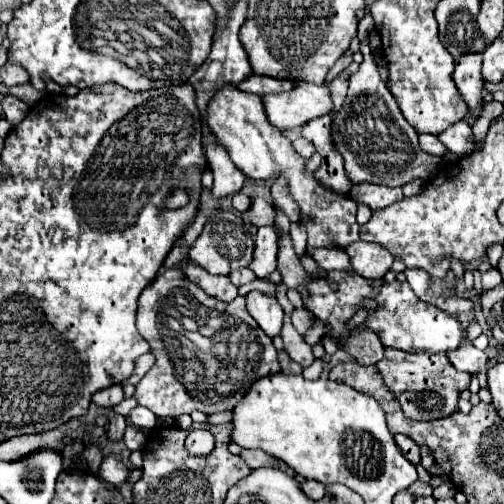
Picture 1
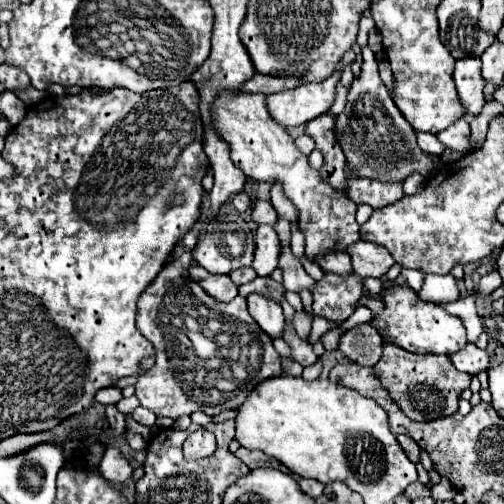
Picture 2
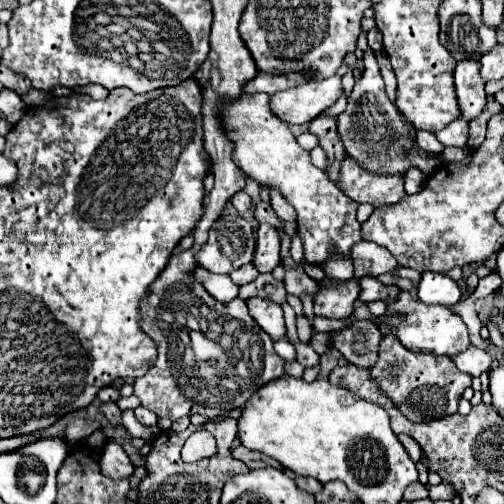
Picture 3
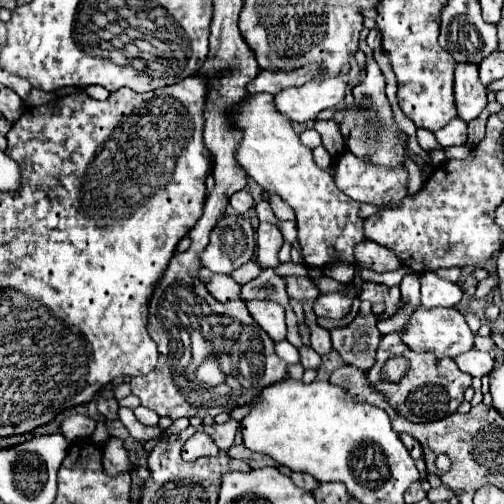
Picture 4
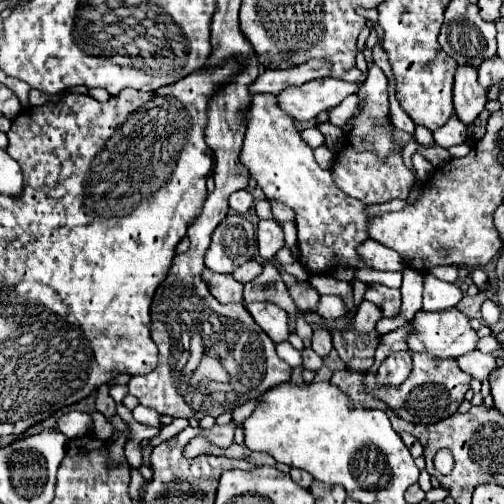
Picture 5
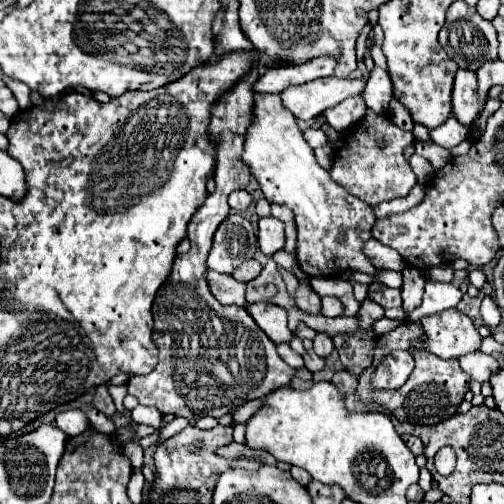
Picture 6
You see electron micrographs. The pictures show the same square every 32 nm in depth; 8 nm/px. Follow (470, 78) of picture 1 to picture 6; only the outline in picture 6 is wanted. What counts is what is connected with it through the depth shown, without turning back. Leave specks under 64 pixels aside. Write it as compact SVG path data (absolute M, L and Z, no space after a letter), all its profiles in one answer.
M460 68L456 72L452 106L454 106L456 120L460 120L460 124L464 124L464 126L470 126L478 118L482 106L480 106L480 98L478 98L476 72L472 72L468 68Z

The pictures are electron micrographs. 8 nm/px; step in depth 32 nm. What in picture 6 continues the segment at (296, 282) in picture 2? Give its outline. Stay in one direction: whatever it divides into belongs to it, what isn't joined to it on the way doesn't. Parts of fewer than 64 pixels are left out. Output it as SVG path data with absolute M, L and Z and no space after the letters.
M300 284L298 290L294 292L294 298L296 298L296 306L302 310L302 312L308 312L308 314L320 314L320 296L306 284Z

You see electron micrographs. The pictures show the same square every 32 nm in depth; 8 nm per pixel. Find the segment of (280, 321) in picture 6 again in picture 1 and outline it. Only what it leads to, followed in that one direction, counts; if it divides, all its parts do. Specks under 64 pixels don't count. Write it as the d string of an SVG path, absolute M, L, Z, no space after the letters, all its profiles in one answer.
M250 292L246 296L246 306L248 306L248 312L250 316L258 322L258 326L272 338L272 336L278 336L280 330L282 330L282 318L284 318L284 312L282 312L282 306L278 304L278 300L274 296L268 296L264 292Z

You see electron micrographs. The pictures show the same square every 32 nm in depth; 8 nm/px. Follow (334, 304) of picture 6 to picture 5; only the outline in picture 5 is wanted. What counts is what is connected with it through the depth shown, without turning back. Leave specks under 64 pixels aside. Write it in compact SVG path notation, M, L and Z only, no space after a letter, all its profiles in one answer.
M320 296L316 306L316 314L320 314L322 318L342 318L346 316L346 312L346 302L340 296Z

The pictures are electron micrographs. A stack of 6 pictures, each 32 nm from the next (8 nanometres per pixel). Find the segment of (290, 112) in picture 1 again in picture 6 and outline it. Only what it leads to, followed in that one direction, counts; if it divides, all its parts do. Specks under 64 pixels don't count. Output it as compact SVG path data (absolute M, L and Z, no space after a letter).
M320 78L306 82L302 86L286 88L280 98L284 108L288 108L294 118L312 120L320 116L326 108L340 104L348 96L358 96L366 80L346 80L346 78Z

